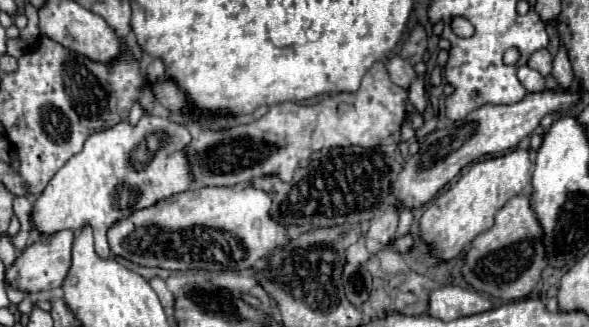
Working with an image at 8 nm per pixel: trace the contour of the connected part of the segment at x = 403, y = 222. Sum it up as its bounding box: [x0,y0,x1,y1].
[397,208,413,236]

